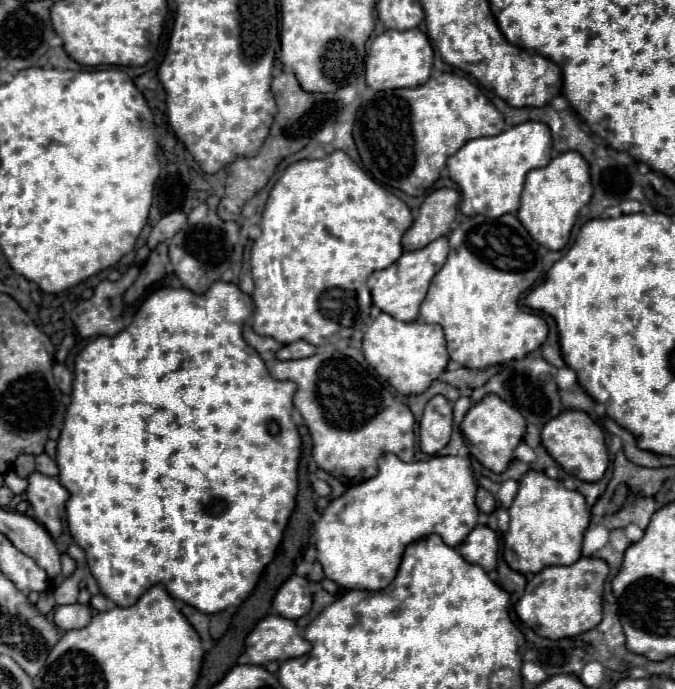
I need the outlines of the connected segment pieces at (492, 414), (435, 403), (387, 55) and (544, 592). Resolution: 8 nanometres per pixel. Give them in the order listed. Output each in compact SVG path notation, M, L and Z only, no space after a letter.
M487 394L481 402L473 404L461 422L461 432L465 436L465 444L473 458L477 458L485 468L493 472L503 472L513 460L513 452L525 434L525 418L497 394Z
M433 396L423 412L419 424L419 446L425 454L435 454L447 446L453 430L453 406L449 414L449 402L445 396Z
M385 30L379 34L371 50L367 54L365 62L365 80L373 90L393 90L393 88L405 88L405 86L421 86L429 80L433 66L433 46L429 38L419 30Z
M581 556L571 566L549 566L527 582L523 598L515 604L515 612L521 622L543 638L559 640L579 636L601 622L601 598L607 574L609 566L605 560L587 556Z

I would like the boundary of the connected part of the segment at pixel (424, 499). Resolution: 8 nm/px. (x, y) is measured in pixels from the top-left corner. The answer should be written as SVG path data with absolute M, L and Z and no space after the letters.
M395 454L379 458L379 474L331 500L315 524L315 546L325 576L349 590L383 590L399 568L403 550L429 534L439 534L447 546L459 546L477 526L477 484L471 460L433 456L423 462L403 462Z

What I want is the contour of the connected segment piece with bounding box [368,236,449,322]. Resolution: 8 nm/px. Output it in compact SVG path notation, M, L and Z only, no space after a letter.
M441 236L441 238L433 240L431 244L427 244L425 248L419 248L413 252L403 252L403 256L397 262L393 262L389 268L373 272L370 275L370 281L368 281L372 282L373 304L379 306L383 312L393 314L393 318L401 318L403 322L417 320L419 306L427 294L429 282L431 282L433 274L437 274L437 270L441 270L441 266L445 264L447 252L449 252L447 236Z

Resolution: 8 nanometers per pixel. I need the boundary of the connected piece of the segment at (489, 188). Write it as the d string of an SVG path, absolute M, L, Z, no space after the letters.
M523 122L517 124L497 136L491 138L475 138L469 140L465 146L461 146L449 160L449 176L459 188L461 188L461 212L465 216L475 216L475 214L485 214L489 218L499 218L501 214L517 212L519 210L519 196L523 190L523 182L529 170L533 168L543 168L551 160L551 132L549 126L543 122Z

